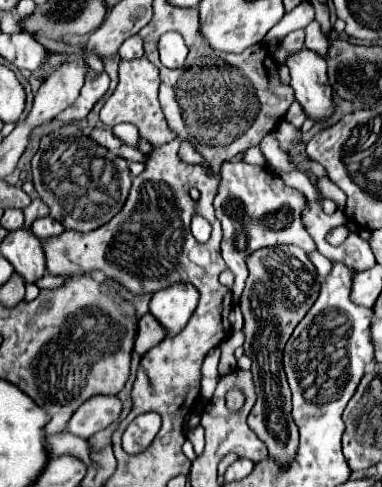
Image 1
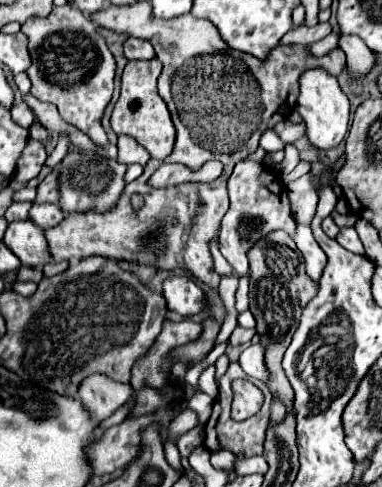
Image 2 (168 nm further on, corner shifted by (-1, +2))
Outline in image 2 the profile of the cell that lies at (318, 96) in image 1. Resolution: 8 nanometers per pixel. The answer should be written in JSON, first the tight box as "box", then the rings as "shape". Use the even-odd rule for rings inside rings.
{"box":[296,68,350,150],"shape":[[[312,68],[312,70],[302,72],[300,98],[296,102],[296,110],[304,118],[306,136],[314,148],[332,150],[344,140],[350,126],[350,114],[348,114],[350,104],[348,104],[346,94],[338,86],[338,80],[332,78],[328,72],[324,72],[322,68]]]}

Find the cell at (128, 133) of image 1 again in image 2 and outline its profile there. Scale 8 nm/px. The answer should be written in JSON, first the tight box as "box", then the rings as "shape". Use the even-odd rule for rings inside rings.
{"box":[118,136,150,164],"shape":[[[130,136],[118,138],[118,162],[120,164],[146,164],[150,160],[150,154]]]}

